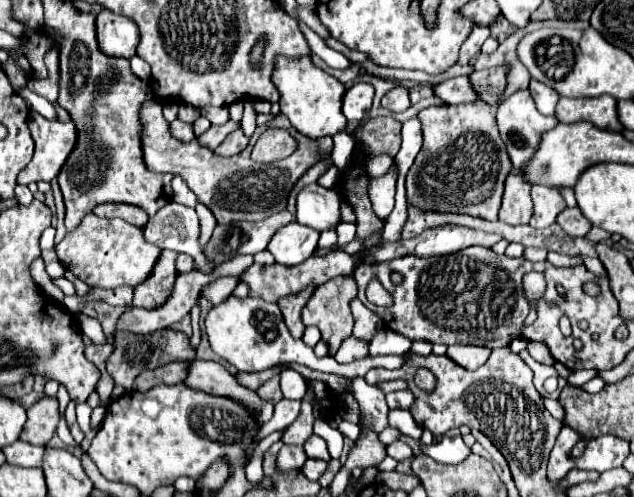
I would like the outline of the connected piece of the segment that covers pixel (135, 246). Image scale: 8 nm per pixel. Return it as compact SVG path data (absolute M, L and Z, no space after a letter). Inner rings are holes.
M86 214L86 218L82 218L76 226L76 231L66 232L64 240L56 244L56 254L64 268L72 270L78 280L88 286L110 290L118 286L138 286L138 282L146 280L160 250L144 240L140 228L134 228L124 220L108 220L98 218L96 214Z

